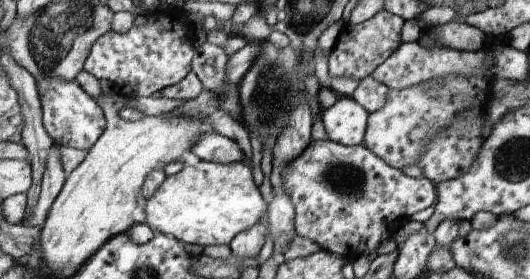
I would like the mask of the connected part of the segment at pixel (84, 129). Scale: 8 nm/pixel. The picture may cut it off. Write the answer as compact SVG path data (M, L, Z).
M48 77L37 83L42 108L42 123L55 144L88 151L105 132L106 117L99 103L75 81Z

